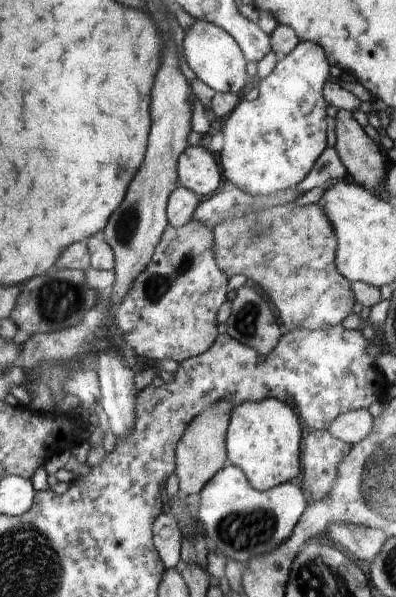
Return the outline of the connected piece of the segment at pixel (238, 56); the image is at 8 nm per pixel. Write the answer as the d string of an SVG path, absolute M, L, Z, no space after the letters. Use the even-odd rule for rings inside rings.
M196 19L192 27L185 31L182 48L188 66L198 79L213 88L215 92L238 94L246 86L248 62L241 48L232 36L214 23Z

